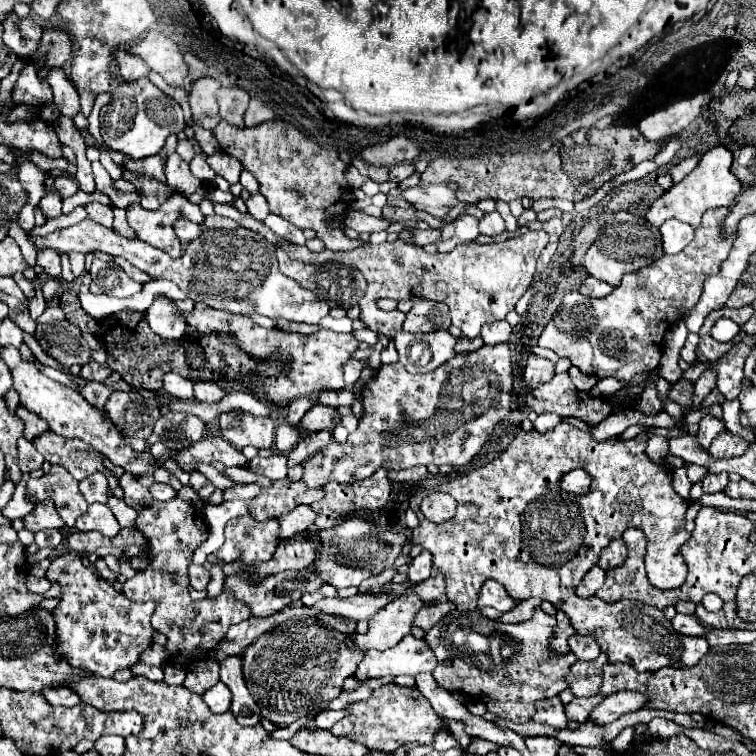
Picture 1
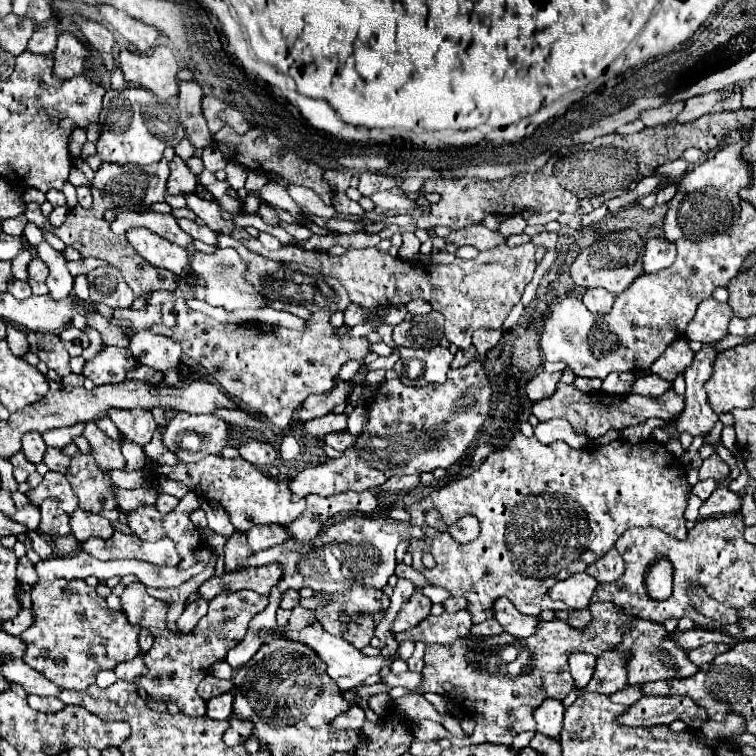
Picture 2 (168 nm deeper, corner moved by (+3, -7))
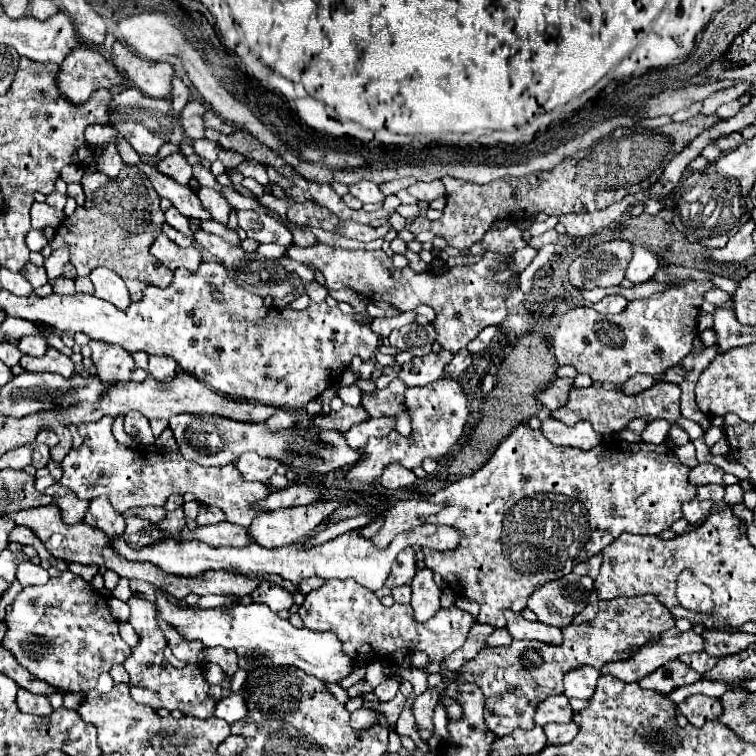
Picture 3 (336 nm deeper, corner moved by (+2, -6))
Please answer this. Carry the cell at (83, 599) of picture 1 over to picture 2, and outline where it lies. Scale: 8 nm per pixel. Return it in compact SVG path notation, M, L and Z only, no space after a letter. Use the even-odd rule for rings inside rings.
M57 579L53 583L37 581L31 589L31 601L33 601L33 625L25 629L19 639L25 643L23 661L37 669L43 677L57 683L65 689L87 689L95 683L95 675L103 669L113 669L117 663L135 659L141 649L137 643L139 629L133 627L123 613L111 611L103 597L97 595L93 587L89 587L83 579Z

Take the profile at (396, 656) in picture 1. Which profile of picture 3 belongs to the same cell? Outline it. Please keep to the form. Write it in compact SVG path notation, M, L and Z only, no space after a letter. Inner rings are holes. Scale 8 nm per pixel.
M162 594L156 600L158 614L172 626L176 626L186 640L200 640L204 646L222 646L226 650L238 652L238 664L244 670L254 670L258 666L298 666L306 674L314 674L322 682L338 684L350 676L354 662L342 652L342 642L334 632L318 632L310 628L294 628L288 620L280 618L266 604L234 606L230 612L222 608L196 610L196 608L176 608Z

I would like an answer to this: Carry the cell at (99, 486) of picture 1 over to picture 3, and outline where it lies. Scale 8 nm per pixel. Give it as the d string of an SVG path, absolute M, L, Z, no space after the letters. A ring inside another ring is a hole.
M102 418L98 422L78 426L80 436L84 438L78 450L70 450L62 460L62 478L60 484L74 492L76 498L92 500L96 496L108 496L114 510L124 514L130 508L138 506L164 506L166 498L172 494L192 492L198 502L208 506L218 506L228 522L250 526L250 522L262 514L256 508L272 490L266 482L250 482L238 474L234 464L226 466L200 466L196 462L188 462L180 452L156 450L154 446L136 446L124 448L112 436L112 420Z

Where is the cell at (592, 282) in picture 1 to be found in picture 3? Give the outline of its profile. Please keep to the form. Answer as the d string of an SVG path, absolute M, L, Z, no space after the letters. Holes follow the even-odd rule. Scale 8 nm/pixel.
M616 294L616 296L604 296L600 302L592 304L594 310L598 312L604 312L604 314L616 314L616 312L622 312L626 306L626 298Z

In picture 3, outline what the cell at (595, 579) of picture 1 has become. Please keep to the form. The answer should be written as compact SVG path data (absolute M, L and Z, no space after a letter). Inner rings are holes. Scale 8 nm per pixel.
M574 572L562 576L538 588L530 596L528 608L534 610L538 620L544 624L566 626L572 622L572 616L588 604L592 582L590 576L576 576Z

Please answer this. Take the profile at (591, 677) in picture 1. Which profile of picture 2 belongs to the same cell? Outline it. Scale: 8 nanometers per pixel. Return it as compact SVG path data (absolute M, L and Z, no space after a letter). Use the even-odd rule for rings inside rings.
M607 651L597 659L597 667L585 691L611 695L625 689L627 683L627 651Z

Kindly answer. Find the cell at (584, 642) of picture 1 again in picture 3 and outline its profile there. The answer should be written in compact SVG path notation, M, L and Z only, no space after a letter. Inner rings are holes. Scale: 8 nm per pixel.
M580 666L580 668L574 668L574 670L566 672L566 678L564 678L564 688L566 690L564 690L564 694L568 698L588 700L594 694L598 676L600 676L600 672L594 670L592 666Z

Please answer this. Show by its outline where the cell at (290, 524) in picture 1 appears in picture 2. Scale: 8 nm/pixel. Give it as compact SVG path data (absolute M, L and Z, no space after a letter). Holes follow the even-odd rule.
M273 525L273 527L251 527L245 531L247 535L247 543L251 547L251 551L261 551L261 549L269 549L277 543L283 543L289 539L289 533L285 531L285 527L281 525Z

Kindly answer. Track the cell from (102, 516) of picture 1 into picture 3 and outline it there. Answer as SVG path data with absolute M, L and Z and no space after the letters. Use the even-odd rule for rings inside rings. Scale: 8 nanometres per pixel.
M98 496L98 498L90 500L84 522L88 526L96 526L98 530L102 530L110 538L122 534L122 530L124 530L124 518L114 512L114 508L106 496Z

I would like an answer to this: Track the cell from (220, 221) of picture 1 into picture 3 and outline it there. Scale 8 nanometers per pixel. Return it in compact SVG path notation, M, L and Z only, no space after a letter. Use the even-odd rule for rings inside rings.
M170 208L170 210L166 212L166 222L168 222L172 228L176 228L178 232L182 232L184 236L190 236L190 238L194 236L192 230L190 230L190 222L188 222L188 218L182 216L182 214L178 214L178 210Z

